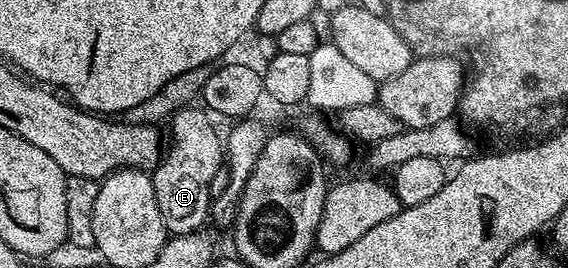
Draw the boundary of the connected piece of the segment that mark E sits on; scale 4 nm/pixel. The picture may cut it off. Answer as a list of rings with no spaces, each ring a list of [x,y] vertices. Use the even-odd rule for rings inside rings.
[[[184,106],[171,117],[173,145],[168,145],[161,163],[152,169],[155,202],[163,214],[166,233],[186,236],[204,229],[211,216],[211,178],[223,165],[223,140],[213,129],[210,113],[201,106]]]

